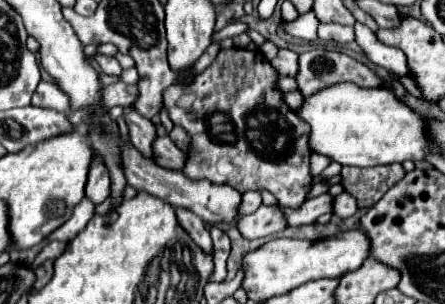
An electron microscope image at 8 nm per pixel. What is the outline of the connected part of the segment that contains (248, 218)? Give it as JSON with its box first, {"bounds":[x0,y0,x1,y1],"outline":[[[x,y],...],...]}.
{"bounds":[237,203,287,239],"outline":[[[279,203],[261,205],[255,213],[241,217],[237,223],[237,229],[247,239],[275,235],[275,233],[283,231],[285,227],[287,227],[287,217],[285,217],[285,211]]]}

